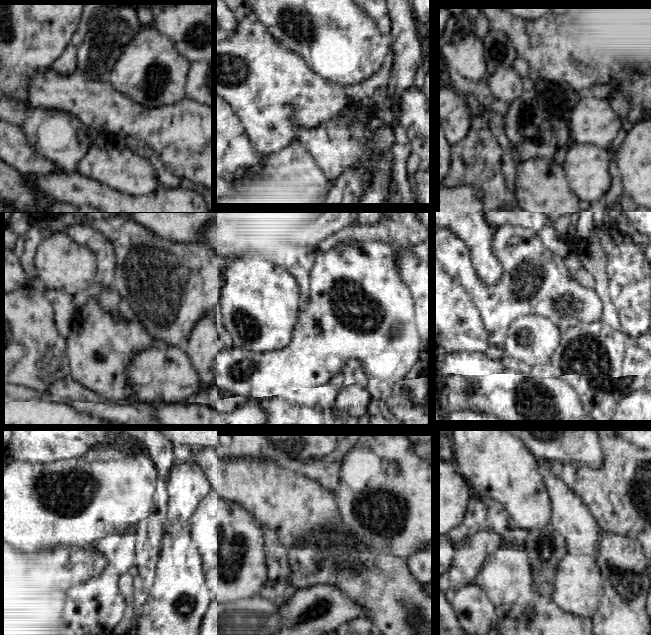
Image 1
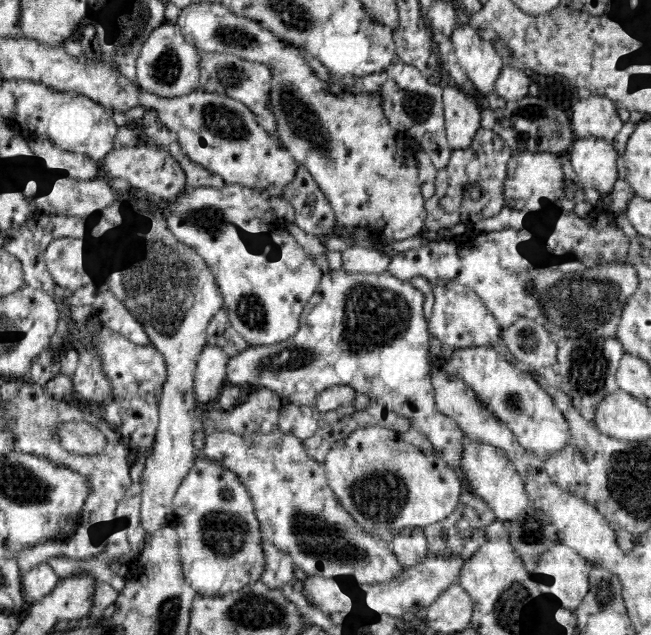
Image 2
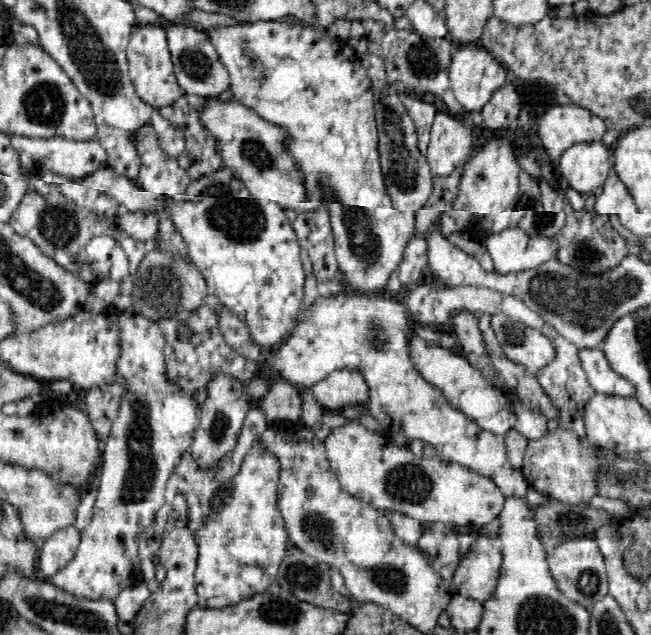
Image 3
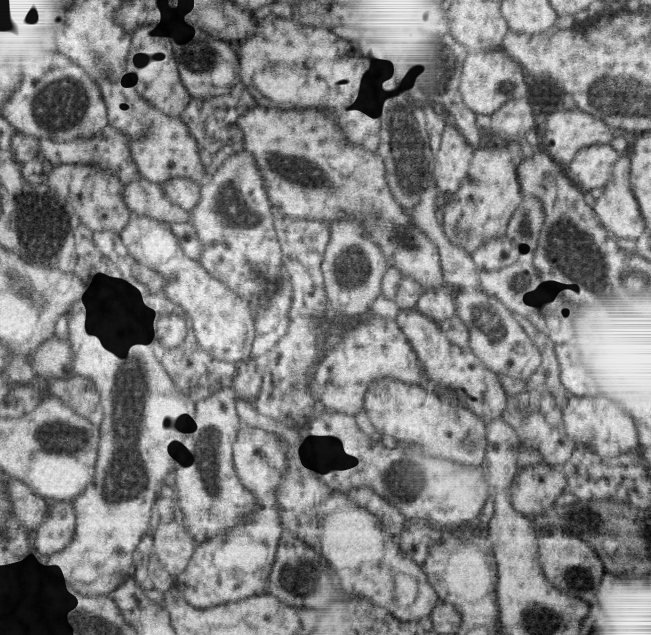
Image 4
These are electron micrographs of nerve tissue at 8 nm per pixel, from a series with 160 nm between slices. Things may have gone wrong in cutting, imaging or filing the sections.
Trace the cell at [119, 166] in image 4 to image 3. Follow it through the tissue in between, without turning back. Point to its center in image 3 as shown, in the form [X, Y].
[76, 160]

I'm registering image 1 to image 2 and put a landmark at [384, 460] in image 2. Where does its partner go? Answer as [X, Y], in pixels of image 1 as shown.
[393, 472]

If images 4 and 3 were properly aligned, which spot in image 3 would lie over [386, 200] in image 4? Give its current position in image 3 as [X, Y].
[376, 199]

